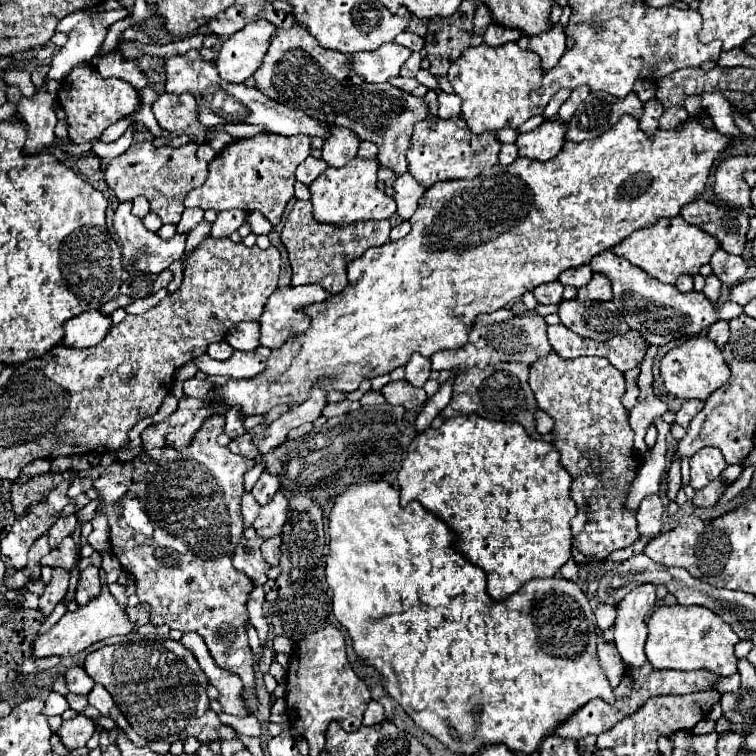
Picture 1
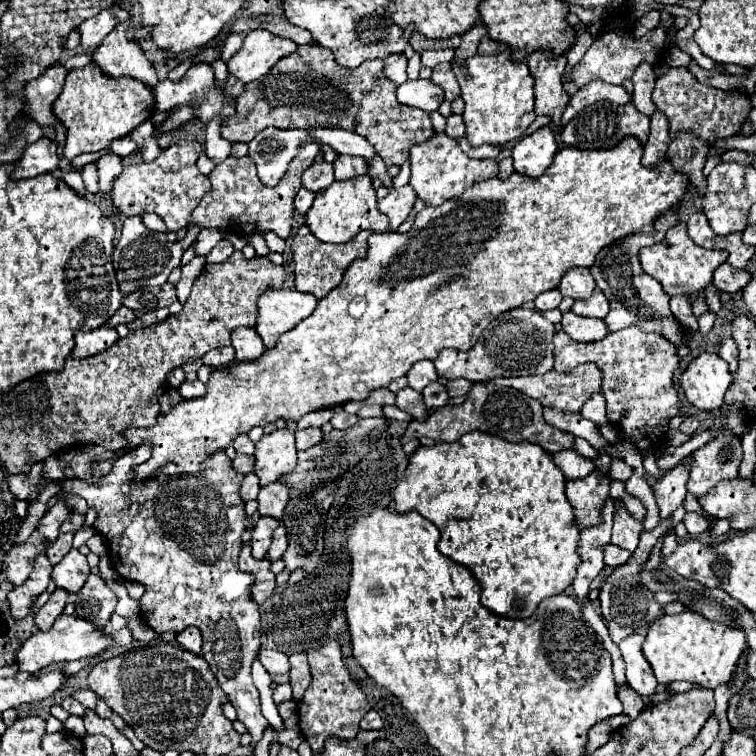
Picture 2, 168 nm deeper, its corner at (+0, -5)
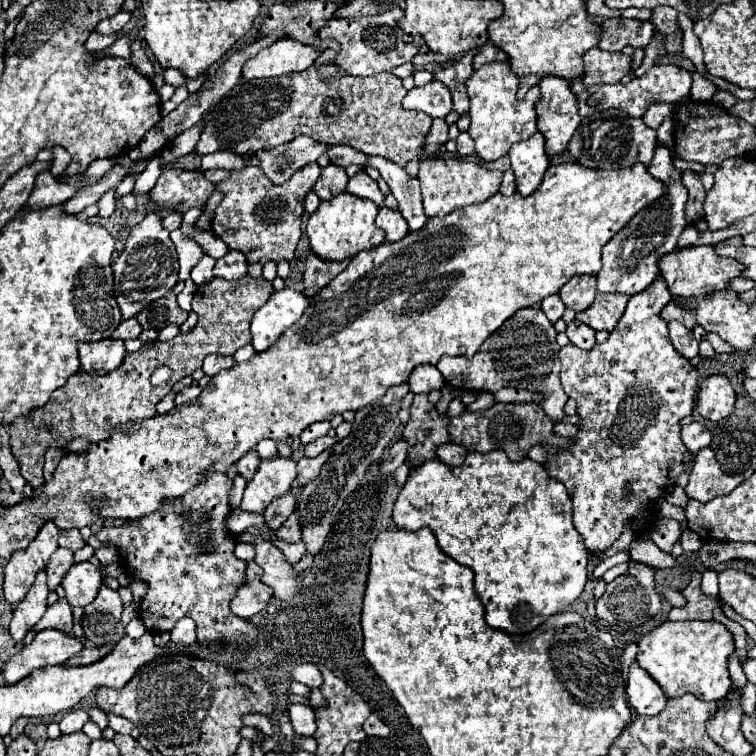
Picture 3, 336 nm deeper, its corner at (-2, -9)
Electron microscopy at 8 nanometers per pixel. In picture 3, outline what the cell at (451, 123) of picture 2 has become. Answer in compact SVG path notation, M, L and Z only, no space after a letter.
M461 132L459 138L457 138L457 154L467 156L467 154L473 154L473 152L475 152L475 144L473 144L471 136L467 132Z

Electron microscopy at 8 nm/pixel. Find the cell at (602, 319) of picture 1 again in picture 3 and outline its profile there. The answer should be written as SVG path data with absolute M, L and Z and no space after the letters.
M577 318L567 324L565 334L569 336L569 340L571 340L575 346L579 346L579 348L583 348L583 350L593 348L593 346L597 344L597 340L595 340L595 330L593 330L591 326L583 324L583 322L577 320Z

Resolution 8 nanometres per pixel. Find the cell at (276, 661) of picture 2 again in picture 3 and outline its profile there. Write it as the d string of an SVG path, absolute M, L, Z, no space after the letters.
M299 664L293 668L291 678L299 680L300 683L309 686L310 688L319 688L321 686L321 674L315 668L315 664Z

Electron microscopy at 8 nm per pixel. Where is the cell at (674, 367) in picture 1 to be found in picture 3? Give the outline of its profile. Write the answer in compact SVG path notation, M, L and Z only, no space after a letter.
M725 374L707 376L697 390L697 412L707 420L723 420L731 414L735 390Z

